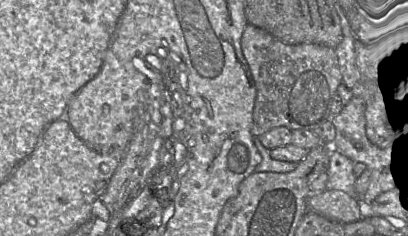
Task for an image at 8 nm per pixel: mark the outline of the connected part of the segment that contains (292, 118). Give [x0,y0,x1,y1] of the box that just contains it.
[240,24,342,137]

